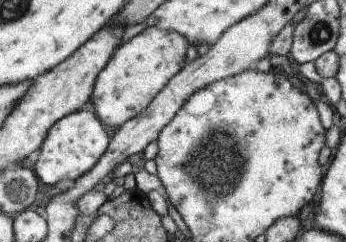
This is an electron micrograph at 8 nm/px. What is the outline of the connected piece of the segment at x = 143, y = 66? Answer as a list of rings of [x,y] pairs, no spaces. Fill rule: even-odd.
[[[148,26],[131,41],[118,47],[107,67],[100,73],[94,87],[92,100],[94,112],[99,113],[99,119],[109,128],[119,129],[127,124],[127,121],[141,116],[159,93],[162,93],[170,81],[188,64],[189,46],[191,41],[187,41],[187,37],[177,31]]]

